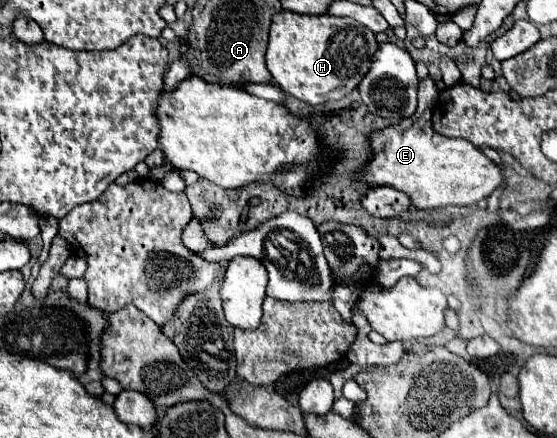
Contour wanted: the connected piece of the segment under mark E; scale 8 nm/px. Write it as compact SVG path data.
M428 75L420 81L418 109L398 125L372 133L374 159L362 173L362 181L370 185L392 185L408 193L416 209L436 209L446 205L472 205L488 199L504 181L500 167L490 161L478 147L466 139L450 139L432 129L432 109L438 89Z

